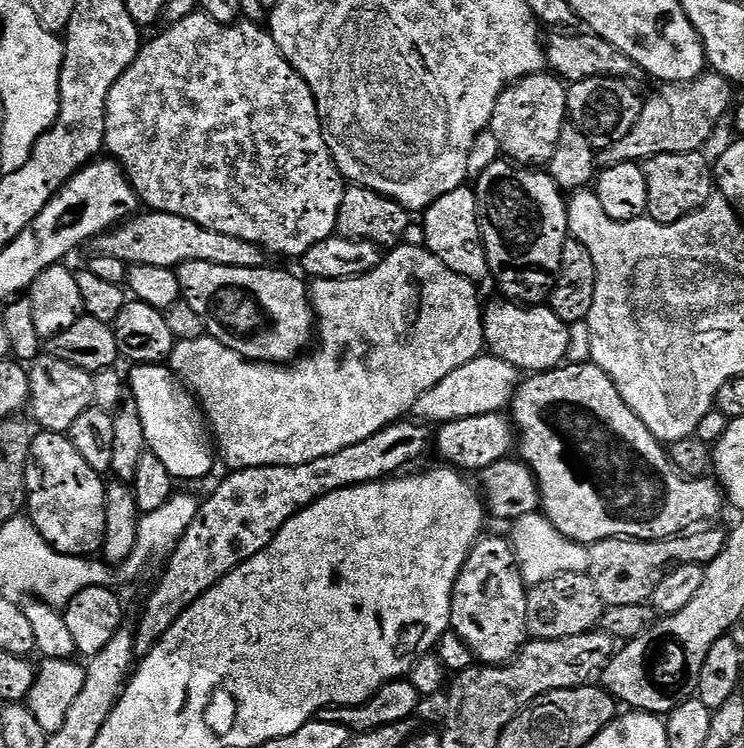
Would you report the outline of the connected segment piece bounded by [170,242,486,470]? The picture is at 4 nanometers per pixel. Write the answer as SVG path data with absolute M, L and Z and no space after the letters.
M401 243L392 248L381 259L380 265L374 270L370 270L370 274L358 278L346 278L345 280L318 280L311 285L310 299L314 320L318 325L320 349L313 356L305 355L303 358L297 359L291 366L257 364L256 361L247 360L246 357L240 356L234 350L222 346L222 342L212 339L207 334L197 340L181 340L172 347L170 367L177 377L183 380L185 388L196 397L201 409L206 413L215 447L218 449L223 463L225 460L229 464L229 469L294 467L296 464L312 463L315 459L326 458L330 452L327 447L324 447L324 440L338 439L344 432L344 428L340 424L344 423L348 423L348 429L344 432L344 440L349 444L361 443L363 439L378 434L378 430L382 430L386 425L405 419L411 413L413 406L428 390L438 386L448 374L454 374L454 370L458 370L458 366L466 366L466 362L470 362L474 357L485 351L483 307L476 290L477 285L466 277L456 274L454 270L450 270L427 247L406 243Z

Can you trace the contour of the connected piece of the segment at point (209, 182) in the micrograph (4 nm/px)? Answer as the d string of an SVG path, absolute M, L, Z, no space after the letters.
M197 10L192 16L182 18L176 23L169 23L165 32L158 33L149 44L147 41L141 47L135 62L124 71L122 78L118 78L118 82L114 82L106 102L104 146L107 155L123 168L145 209L190 218L198 222L198 226L206 226L206 230L218 230L218 234L242 238L242 242L257 244L269 254L277 252L280 256L300 258L307 248L330 238L337 231L346 181L328 153L324 141L324 127L320 124L316 99L312 96L310 86L280 53L280 47L274 42L271 31L260 27L256 22L219 24L203 10Z

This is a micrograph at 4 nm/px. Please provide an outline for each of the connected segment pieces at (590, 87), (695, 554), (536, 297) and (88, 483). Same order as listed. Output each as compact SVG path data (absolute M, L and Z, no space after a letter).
M599 76L589 80L577 80L568 88L568 114L571 123L590 138L592 147L603 150L622 142L630 130L634 130L634 122L638 122L638 114L642 107L642 96L632 89L633 85L626 80Z
M716 526L692 530L667 540L653 540L651 543L633 542L628 538L603 540L588 548L586 575L592 579L594 586L598 586L598 594L608 608L651 601L654 590L658 590L658 582L662 582L666 574L678 570L678 566L707 566L714 562L714 558L718 558L718 554L722 554L726 539L725 529L712 527Z
M497 162L492 164L475 181L474 191L476 201L480 207L480 233L484 239L484 249L488 255L488 271L500 283L500 288L504 292L512 292L511 299L516 302L523 302L528 306L544 306L549 303L554 287L554 281L560 271L560 266L564 262L564 246L570 239L568 230L568 200L565 193L560 191L559 186L554 182L554 178L548 175L547 171L537 170L532 166L517 166L512 162Z
M37 431L32 437L32 453L28 455L28 499L26 512L34 527L42 534L42 538L51 548L64 556L91 557L99 553L104 546L106 530L106 484L101 473L90 470L74 450L71 440L62 432Z

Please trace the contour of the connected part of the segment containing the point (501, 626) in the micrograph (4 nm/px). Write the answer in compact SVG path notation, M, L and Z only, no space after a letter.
M477 541L464 569L458 574L452 591L450 628L460 635L462 642L466 642L481 665L499 666L509 664L529 639L526 622L529 585L522 578L511 543L504 542L500 552L486 550L484 543Z

